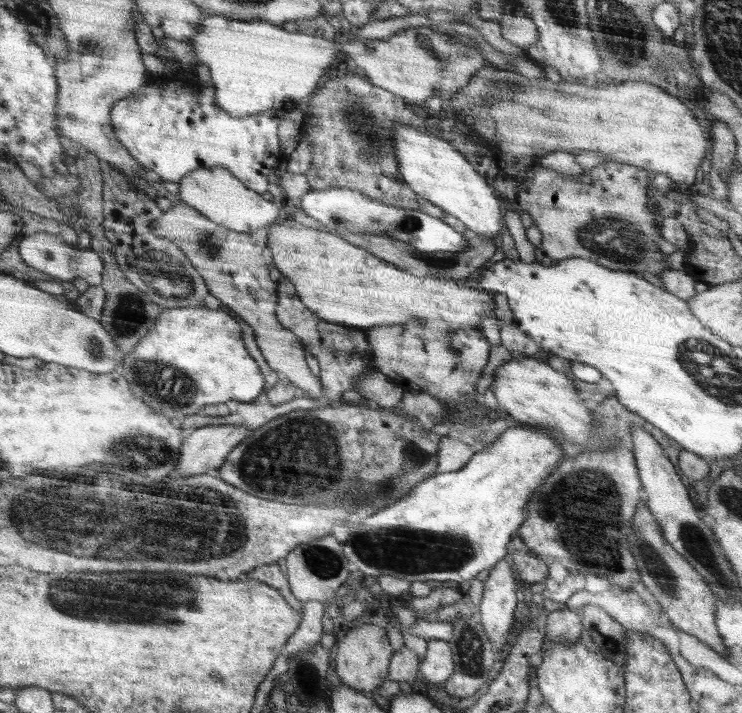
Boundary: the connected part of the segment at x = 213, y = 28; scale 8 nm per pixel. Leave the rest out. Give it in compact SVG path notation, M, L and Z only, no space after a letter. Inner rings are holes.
M209 15L202 20L202 24L198 26L199 34L190 40L190 44L195 49L195 56L200 64L205 64L209 67L212 84L214 84L214 92L216 92L217 104L225 110L227 114L231 116L244 118L246 116L253 116L260 112L265 112L266 110L273 110L274 108L282 109L283 111L290 111L297 106L302 106L302 98L306 98L312 90L316 90L318 85L318 80L322 78L326 66L334 60L334 54L339 50L342 51L342 39L341 44L334 44L333 41L326 41L322 38L311 36L307 33L300 32L287 32L287 30L282 30L281 26L273 25L265 21L252 20L234 20L230 17L224 17L219 15Z

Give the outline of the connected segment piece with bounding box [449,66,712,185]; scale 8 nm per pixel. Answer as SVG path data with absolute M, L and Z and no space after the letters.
M486 66L482 70L478 70L474 74L472 80L460 88L454 96L449 99L449 104L452 104L452 108L456 113L456 118L460 117L464 123L468 124L473 130L478 132L480 136L493 146L495 146L500 151L510 154L510 156L516 156L516 158L521 158L522 156L532 156L534 158L541 158L543 156L549 155L554 151L566 151L569 153L576 153L582 149L589 151L602 151L608 154L608 160L616 161L624 164L631 164L637 167L642 167L647 171L654 171L655 173L667 174L671 180L676 182L684 182L688 185L694 185L694 174L700 166L700 162L704 160L706 152L710 150L712 146L712 132L710 130L704 130L698 120L694 118L694 114L676 98L676 94L671 94L670 92L661 89L658 85L653 85L645 82L616 82L609 84L596 85L592 80L560 80L558 84L556 81L550 81L548 78L526 78L522 76L520 72L516 72L513 67L506 70L499 68L494 68L493 66Z

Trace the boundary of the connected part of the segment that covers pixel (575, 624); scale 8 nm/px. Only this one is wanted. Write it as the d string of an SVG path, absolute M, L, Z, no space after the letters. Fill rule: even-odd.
M563 608L551 612L547 617L545 636L553 642L572 644L584 632L581 616L578 611Z

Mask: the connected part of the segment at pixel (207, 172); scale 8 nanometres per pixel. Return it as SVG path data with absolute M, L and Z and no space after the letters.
M222 166L193 171L173 188L178 190L181 202L198 209L208 219L236 232L251 233L262 226L270 225L284 213L284 208L278 208L272 201L265 200L257 192L246 188L239 178Z

